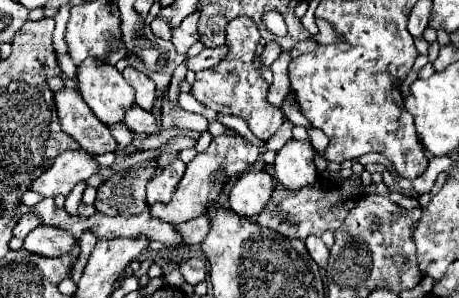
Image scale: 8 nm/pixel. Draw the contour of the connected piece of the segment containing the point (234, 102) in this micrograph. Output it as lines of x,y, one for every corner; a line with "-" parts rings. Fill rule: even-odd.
235,17
225,31
225,45
229,47
227,59
221,59
215,67
199,71
195,75
195,83
191,87
191,95
203,103
205,107
223,113
223,115
237,115
247,121
249,129
261,141
267,141
284,122
285,117
281,109
275,109
267,103
265,95
269,89
269,83
257,73
253,67
253,57
259,45
259,29
253,23
253,19
247,17

